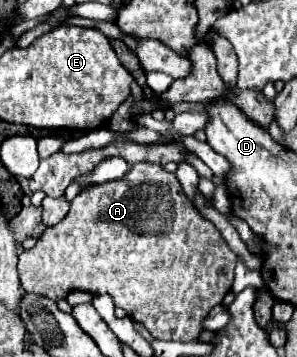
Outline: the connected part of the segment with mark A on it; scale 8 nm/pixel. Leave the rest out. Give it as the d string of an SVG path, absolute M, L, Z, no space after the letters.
M138 161L138 165L130 165L128 173L122 179L116 181L106 181L102 185L88 185L84 187L76 197L74 203L70 203L70 211L68 215L54 227L48 227L42 237L38 239L38 243L32 249L26 249L20 253L18 259L18 273L20 273L20 281L22 281L22 289L26 293L36 293L36 295L44 295L48 299L58 299L58 297L66 297L66 293L70 289L80 289L80 291L88 291L94 295L102 295L108 293L114 299L116 307L122 307L132 319L140 321L146 325L146 329L152 333L154 339L164 339L164 341L196 341L198 335L202 333L202 323L206 319L206 315L210 313L210 309L218 303L222 303L224 295L230 291L232 287L232 279L234 279L234 265L236 265L236 253L226 245L224 237L220 235L220 231L214 227L212 221L204 219L196 207L192 205L192 201L186 197L186 193L182 191L182 185L178 183L174 173L168 173L166 169L160 169L160 165L150 165L146 161Z

